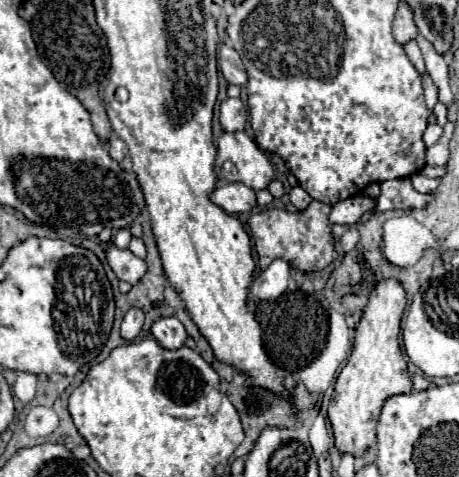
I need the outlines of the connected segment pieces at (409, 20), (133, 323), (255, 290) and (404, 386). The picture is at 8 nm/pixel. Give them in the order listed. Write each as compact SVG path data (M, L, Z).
M400 1L400 5L398 5L398 11L396 11L396 17L392 23L392 31L394 31L396 41L402 45L418 35L418 27L414 25L414 13L412 13L410 5L404 1Z
M132 307L124 315L124 321L122 321L122 337L126 341L134 341L143 327L144 319L144 312L141 309Z
M274 259L250 285L250 299L256 301L274 301L280 297L290 279L290 263L284 259Z
M390 277L376 283L376 287L370 293L368 305L364 307L362 319L356 325L352 353L336 379L332 403L328 407L334 443L340 449L340 453L352 453L358 457L368 447L372 447L376 443L376 425L384 401L392 395L412 391L412 381L398 341L404 307L406 291L398 279Z

